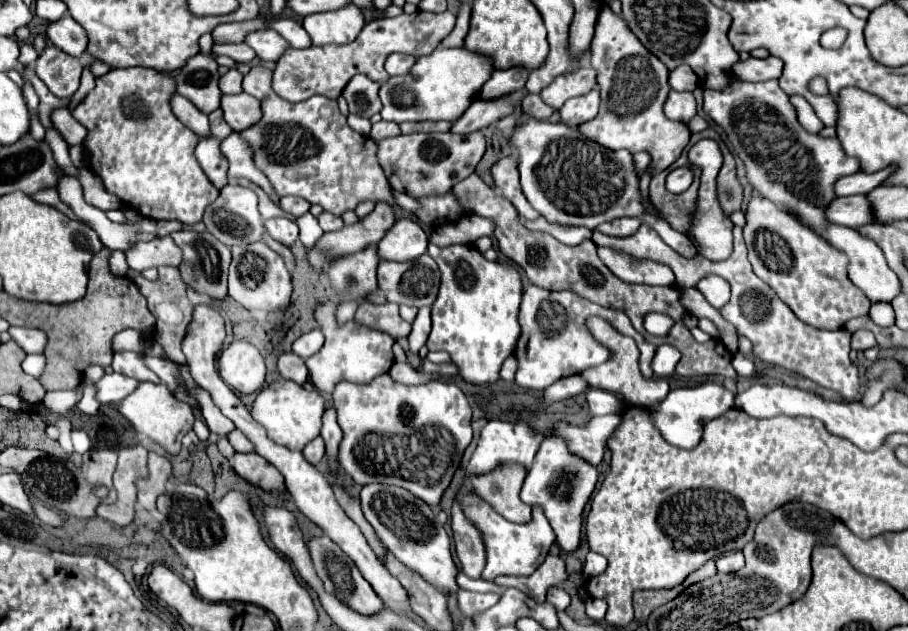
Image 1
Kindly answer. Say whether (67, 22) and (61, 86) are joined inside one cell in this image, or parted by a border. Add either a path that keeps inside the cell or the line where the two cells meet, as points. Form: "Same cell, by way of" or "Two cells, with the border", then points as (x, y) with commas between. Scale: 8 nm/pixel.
Two cells, with the border (49, 45), (53, 44), (55, 47), (61, 49), (63, 53), (67, 53), (67, 55), (72, 55), (73, 57), (79, 58)

